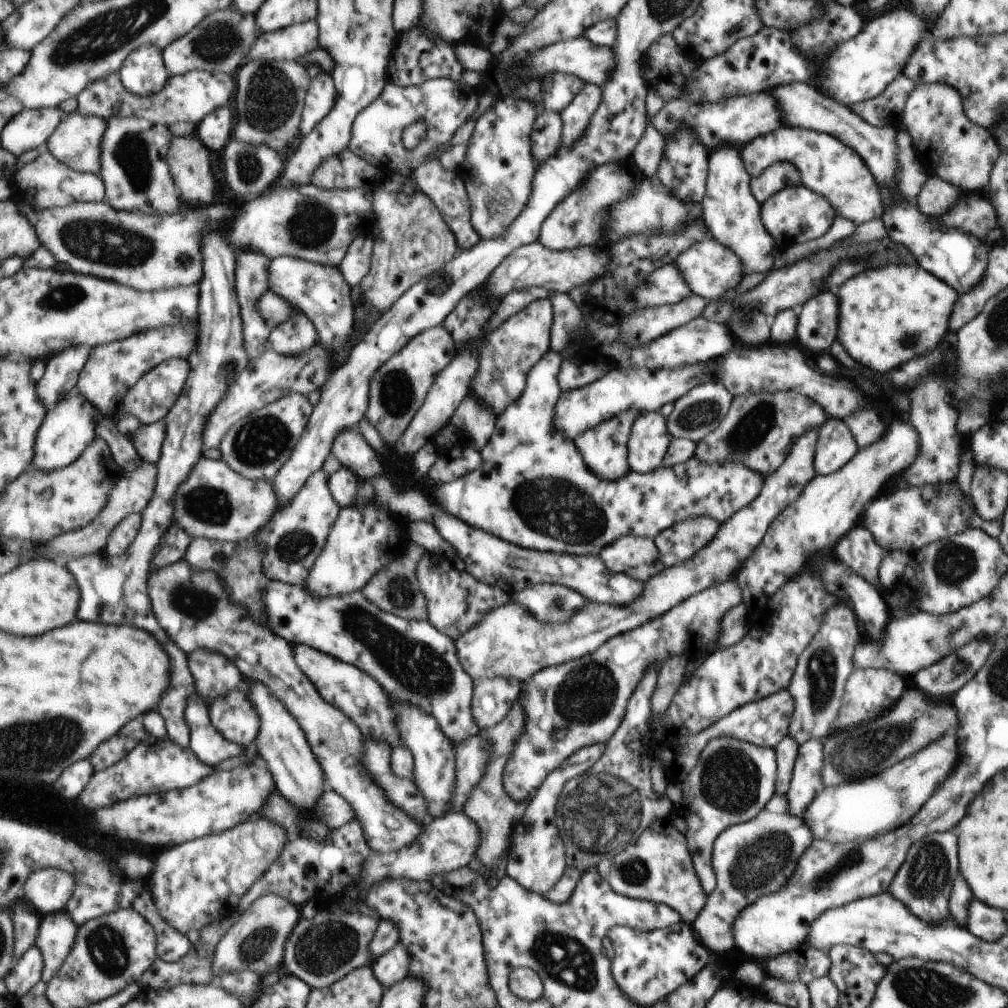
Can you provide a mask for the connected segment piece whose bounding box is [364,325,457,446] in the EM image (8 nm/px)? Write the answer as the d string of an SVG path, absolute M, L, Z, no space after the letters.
M443 325L417 334L404 349L394 354L377 370L370 385L369 408L364 417L377 427L378 434L389 446L395 446L398 438L408 431L413 418L425 404L428 392L437 377L445 370L445 366L454 360L456 353L454 339Z

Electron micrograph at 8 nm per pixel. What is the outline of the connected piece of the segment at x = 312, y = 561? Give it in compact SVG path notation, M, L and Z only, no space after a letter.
M318 471L294 500L281 508L273 520L258 532L258 540L266 544L265 571L270 581L282 581L294 586L306 585L343 511L332 492L330 478L332 474L327 471Z

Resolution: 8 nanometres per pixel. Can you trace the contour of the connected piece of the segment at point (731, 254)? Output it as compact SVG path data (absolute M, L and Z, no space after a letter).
M714 238L694 243L672 263L678 266L678 270L685 276L693 288L694 295L701 296L707 301L722 298L726 292L736 288L745 275L745 264L742 263L741 256L736 251L722 246L722 243Z

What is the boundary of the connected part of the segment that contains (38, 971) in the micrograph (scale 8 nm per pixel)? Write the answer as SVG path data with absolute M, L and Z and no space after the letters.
M34 945L34 948L30 948L22 956L22 960L17 963L13 972L6 978L11 994L18 998L29 995L36 985L45 978L46 966L42 950Z

